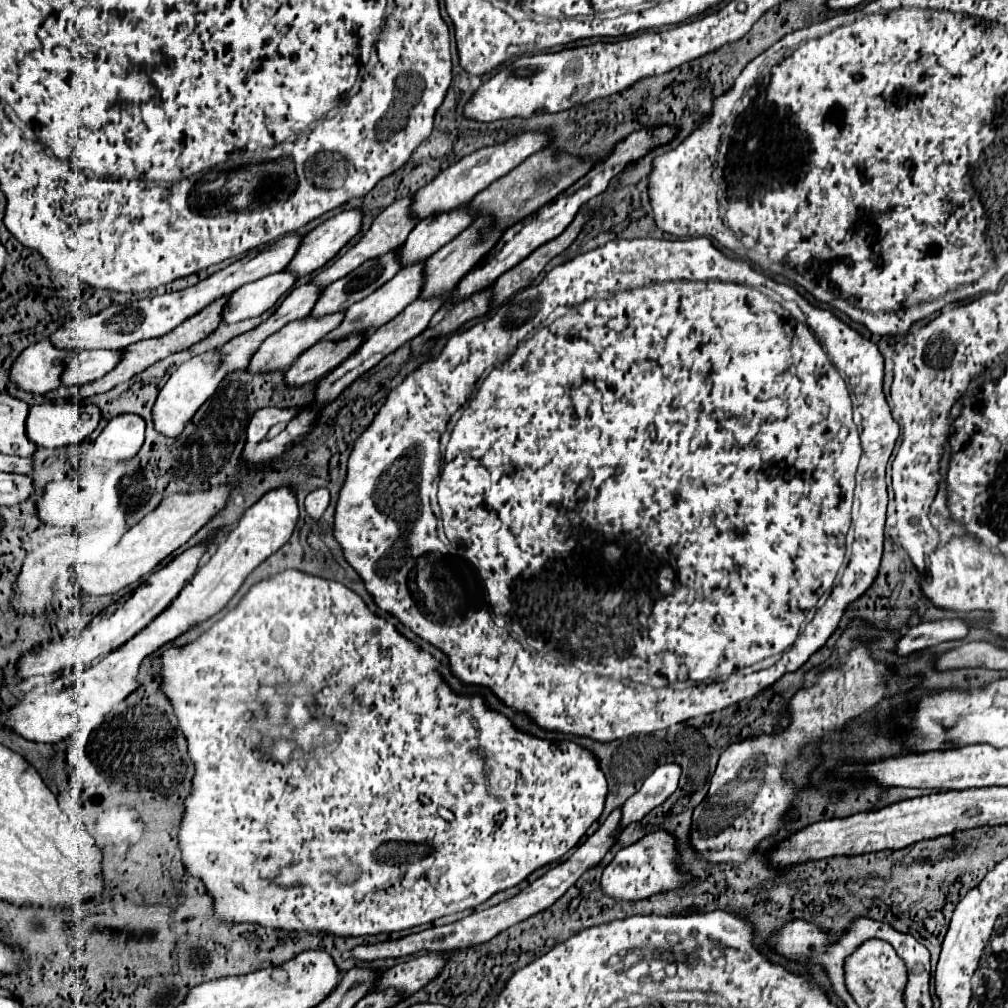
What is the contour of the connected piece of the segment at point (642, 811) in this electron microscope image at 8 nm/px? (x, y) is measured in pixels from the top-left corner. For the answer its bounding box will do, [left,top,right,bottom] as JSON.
[615,765,681,837]

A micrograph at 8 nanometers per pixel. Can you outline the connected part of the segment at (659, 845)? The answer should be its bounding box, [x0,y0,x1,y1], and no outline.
[601,831,691,901]

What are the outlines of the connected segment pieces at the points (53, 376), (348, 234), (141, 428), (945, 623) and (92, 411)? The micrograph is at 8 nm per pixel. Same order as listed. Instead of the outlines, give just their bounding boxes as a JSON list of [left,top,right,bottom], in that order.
[[9,341,75,395],[291,209,363,275],[95,413,145,461],[895,619,969,657],[27,401,99,447]]

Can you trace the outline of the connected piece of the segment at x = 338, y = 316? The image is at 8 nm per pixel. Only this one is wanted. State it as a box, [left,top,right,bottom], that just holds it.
[249,311,345,371]

